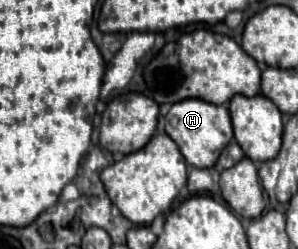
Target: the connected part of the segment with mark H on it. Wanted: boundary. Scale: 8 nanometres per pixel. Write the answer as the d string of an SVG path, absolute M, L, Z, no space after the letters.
M196 98L180 100L170 108L166 114L166 134L176 142L186 162L196 168L212 168L224 146L234 138L228 108Z

